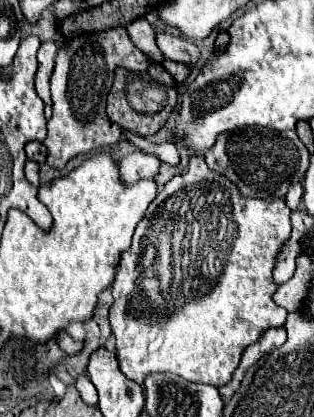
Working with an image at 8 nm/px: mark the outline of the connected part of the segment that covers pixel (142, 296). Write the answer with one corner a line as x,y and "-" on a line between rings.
197,154
191,156
187,172
173,176
159,190
157,198
147,208
143,220
137,224
131,246
125,252
121,252
121,256
119,256
115,280
111,284
115,302
113,302
111,310
109,310
109,320
111,320
113,334
117,338
117,360
119,360
121,372
127,378
131,378
131,380
135,380
139,384
143,384
143,378
151,370
155,370
155,372
173,372
173,374
179,374
185,380
205,382
205,384
213,384
213,386
227,384
231,380
233,370
237,368
237,364
241,360
241,354
243,354
245,346
259,340
263,330
267,330
271,326
283,326
285,324
287,310
273,302
273,294
277,290
277,284
271,282
271,270
273,270
273,264
275,264
275,256
279,254
279,246
291,236
289,214
291,214
291,210
287,208
285,198
275,198
275,200
269,200
269,202
261,200
261,198
245,198
229,178
209,170
203,156
197,156

